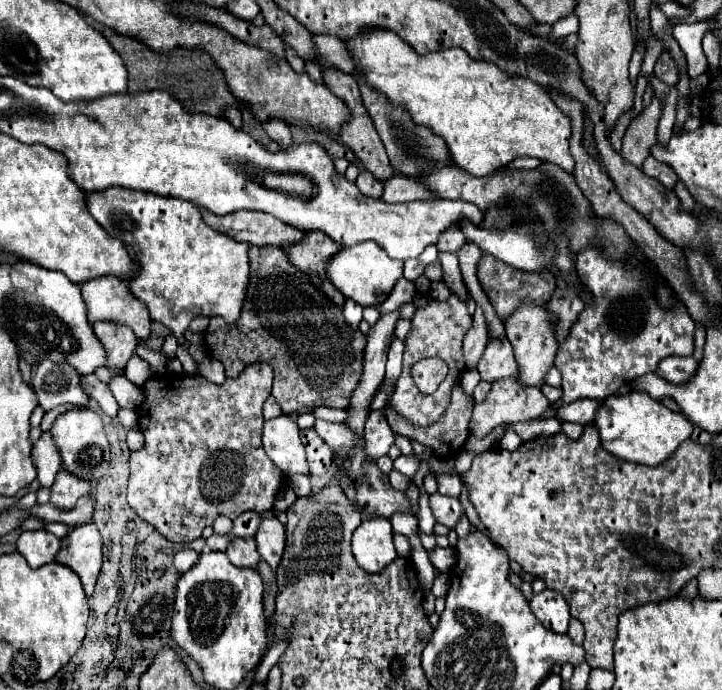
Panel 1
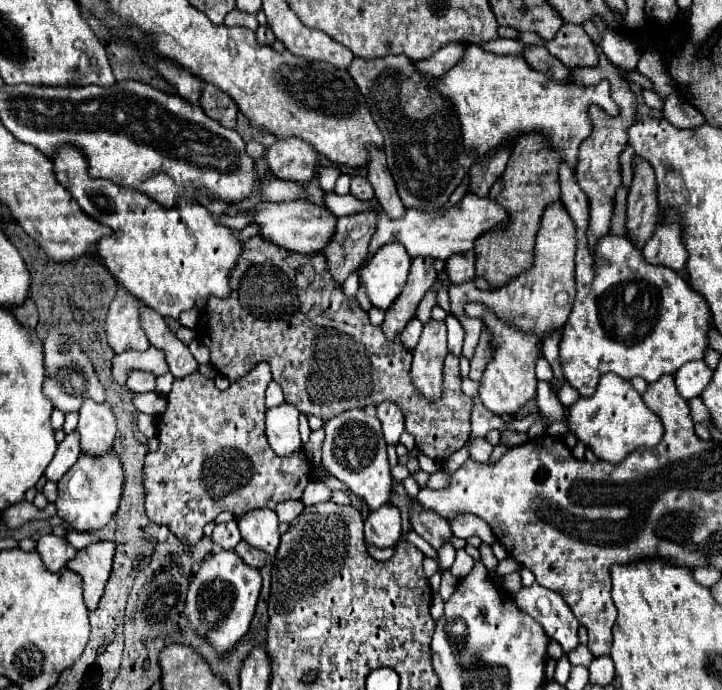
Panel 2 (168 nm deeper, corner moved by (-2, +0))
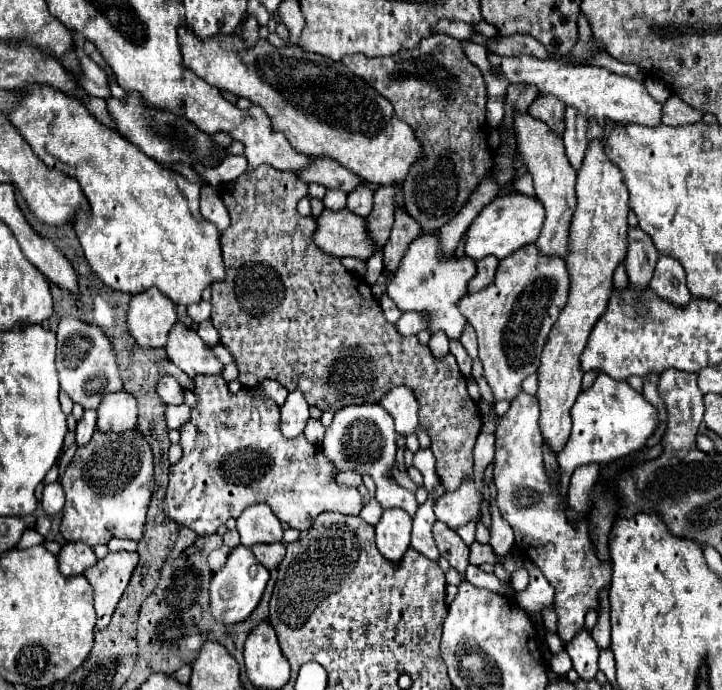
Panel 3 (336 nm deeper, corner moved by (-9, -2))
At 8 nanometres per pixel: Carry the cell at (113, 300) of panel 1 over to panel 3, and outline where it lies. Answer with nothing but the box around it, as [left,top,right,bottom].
[166,322,224,378]

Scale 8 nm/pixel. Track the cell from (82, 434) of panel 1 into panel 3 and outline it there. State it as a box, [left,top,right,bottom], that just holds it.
[98,390,138,432]

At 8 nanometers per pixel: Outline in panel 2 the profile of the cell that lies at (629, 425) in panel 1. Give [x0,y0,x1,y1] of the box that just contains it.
[567,374,665,464]

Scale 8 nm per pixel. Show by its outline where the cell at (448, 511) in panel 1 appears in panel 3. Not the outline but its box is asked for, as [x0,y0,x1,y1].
[454,522,476,546]

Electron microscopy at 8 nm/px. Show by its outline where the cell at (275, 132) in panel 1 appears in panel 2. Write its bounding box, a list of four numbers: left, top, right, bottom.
[267,136,319,180]

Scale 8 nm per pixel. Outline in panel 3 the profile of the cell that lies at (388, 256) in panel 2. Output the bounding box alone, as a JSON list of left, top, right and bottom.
[386,232,476,340]

